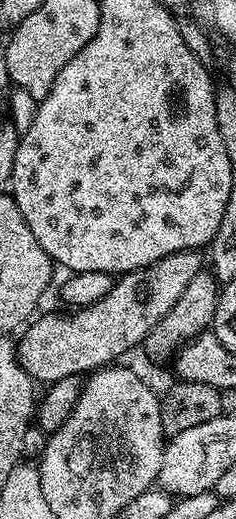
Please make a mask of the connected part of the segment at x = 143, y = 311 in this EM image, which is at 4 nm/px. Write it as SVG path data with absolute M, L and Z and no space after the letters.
M200 250L171 253L146 267L126 271L114 282L111 293L95 301L95 305L65 313L69 315L38 314L20 332L21 339L16 340L17 360L28 375L42 385L81 377L124 360L121 358L132 347L140 343L142 346L148 340L155 325L171 313L171 305L179 301L183 289L191 285L196 275L202 274L201 259L203 263Z

